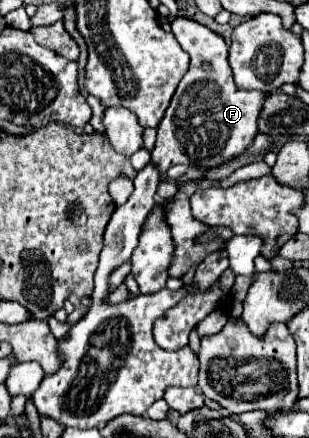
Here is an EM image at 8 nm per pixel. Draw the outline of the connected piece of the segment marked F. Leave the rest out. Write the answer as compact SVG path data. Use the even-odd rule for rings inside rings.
M182 16L174 18L172 34L190 56L190 66L160 120L158 138L150 152L152 164L160 170L162 178L166 178L166 170L172 164L188 164L206 170L240 156L258 134L256 122L264 108L264 98L268 98L268 94L258 90L246 92L236 88L228 64L228 44L220 34Z

